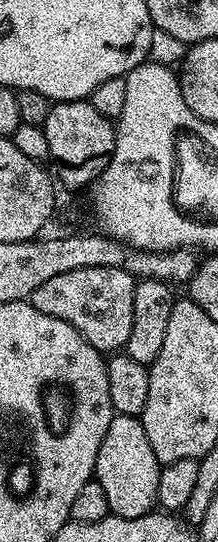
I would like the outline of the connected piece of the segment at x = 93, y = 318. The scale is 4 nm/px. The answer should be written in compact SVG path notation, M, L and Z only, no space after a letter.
M121 267L70 269L70 273L58 273L58 277L50 277L50 281L38 285L30 302L34 309L42 309L42 313L74 325L94 349L116 353L128 346L130 325L134 325L136 284L134 276Z

